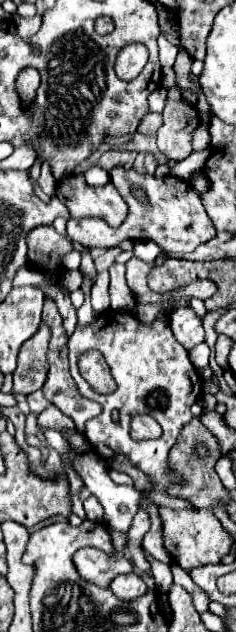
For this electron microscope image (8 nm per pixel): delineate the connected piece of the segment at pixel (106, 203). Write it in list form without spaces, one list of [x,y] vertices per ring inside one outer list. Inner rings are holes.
[[[70,174],[62,178],[56,186],[56,198],[64,200],[72,218],[82,216],[100,216],[110,226],[124,222],[128,206],[116,188],[110,184],[90,186],[84,180],[84,174]]]

